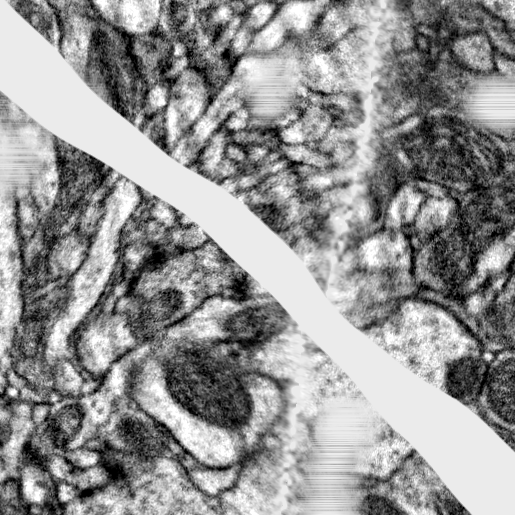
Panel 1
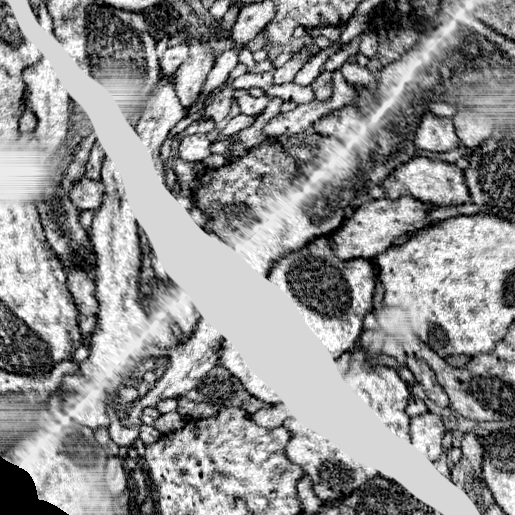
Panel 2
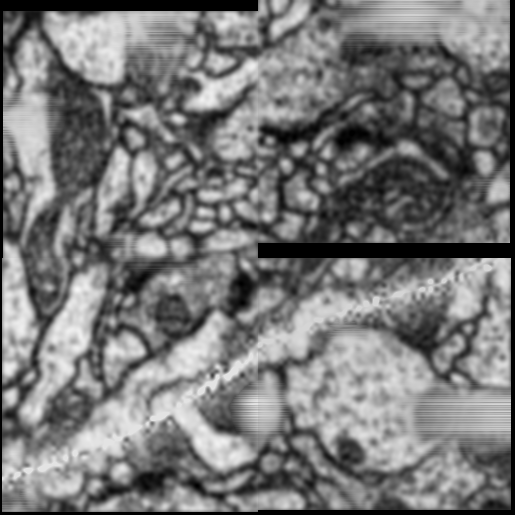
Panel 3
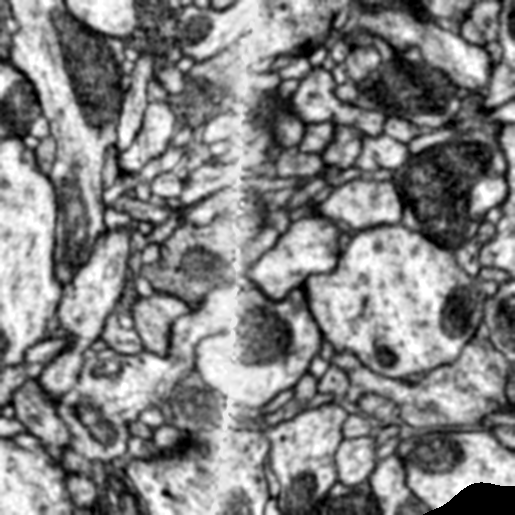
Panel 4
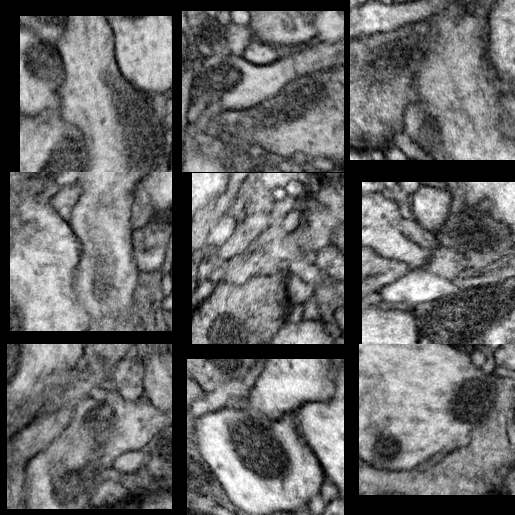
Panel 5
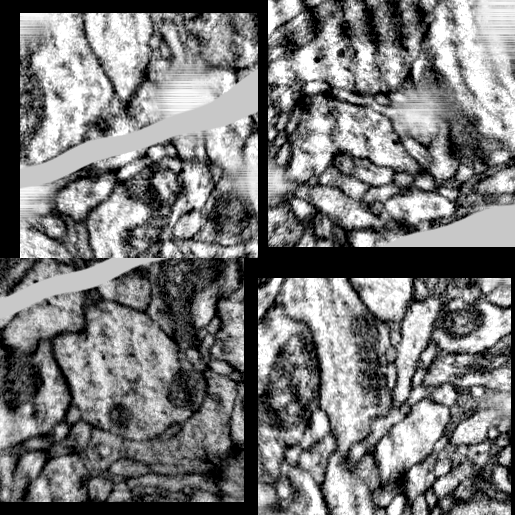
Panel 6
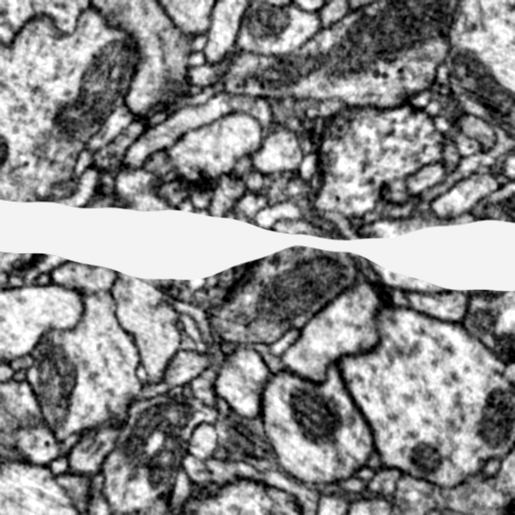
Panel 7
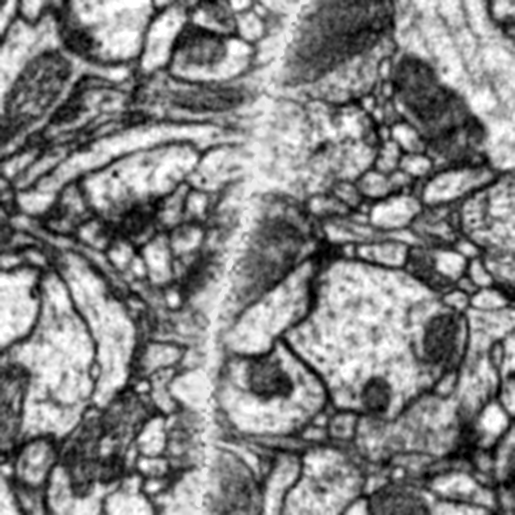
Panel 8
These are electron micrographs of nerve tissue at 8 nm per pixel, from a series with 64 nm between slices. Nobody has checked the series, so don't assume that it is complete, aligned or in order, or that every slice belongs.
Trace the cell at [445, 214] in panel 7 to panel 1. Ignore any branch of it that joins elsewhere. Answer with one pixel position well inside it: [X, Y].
[403, 207]

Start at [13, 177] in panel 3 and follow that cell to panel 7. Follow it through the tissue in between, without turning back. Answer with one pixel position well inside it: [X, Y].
[122, 118]

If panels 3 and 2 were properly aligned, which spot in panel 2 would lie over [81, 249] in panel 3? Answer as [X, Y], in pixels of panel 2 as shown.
[93, 185]

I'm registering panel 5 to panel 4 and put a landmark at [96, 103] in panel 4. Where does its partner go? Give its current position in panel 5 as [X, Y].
[143, 161]

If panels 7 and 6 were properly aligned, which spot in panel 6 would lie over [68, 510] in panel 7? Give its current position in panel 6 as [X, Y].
[53, 253]

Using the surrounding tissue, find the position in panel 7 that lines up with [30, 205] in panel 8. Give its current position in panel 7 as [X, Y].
[108, 176]

